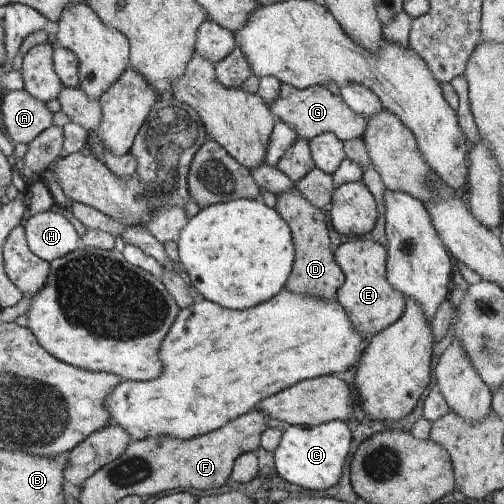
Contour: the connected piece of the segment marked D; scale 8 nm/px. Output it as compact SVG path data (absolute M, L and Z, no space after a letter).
M296 184L288 192L276 195L275 209L279 210L279 213L287 221L295 248L293 269L290 278L288 278L286 289L296 292L296 294L316 296L316 298L335 298L338 289L344 284L345 274L336 262L323 210L312 206L312 203L300 194Z

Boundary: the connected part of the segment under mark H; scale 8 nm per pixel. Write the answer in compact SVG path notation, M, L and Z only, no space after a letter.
M50 210L34 214L34 216L26 217L22 225L26 228L28 246L46 262L51 263L57 258L62 258L66 254L74 252L78 248L78 232L72 223L58 212Z

